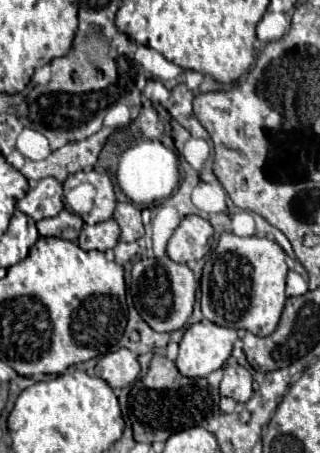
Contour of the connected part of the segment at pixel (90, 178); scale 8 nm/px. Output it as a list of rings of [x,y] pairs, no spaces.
[[[81,171],[81,173],[73,173],[71,177],[67,177],[67,181],[63,185],[65,187],[75,187],[79,183],[91,183],[97,189],[95,205],[93,205],[91,213],[83,215],[83,221],[87,225],[95,225],[95,223],[111,219],[117,203],[115,203],[115,191],[113,191],[113,183],[111,183],[109,175],[107,173],[97,173],[97,171]]]

